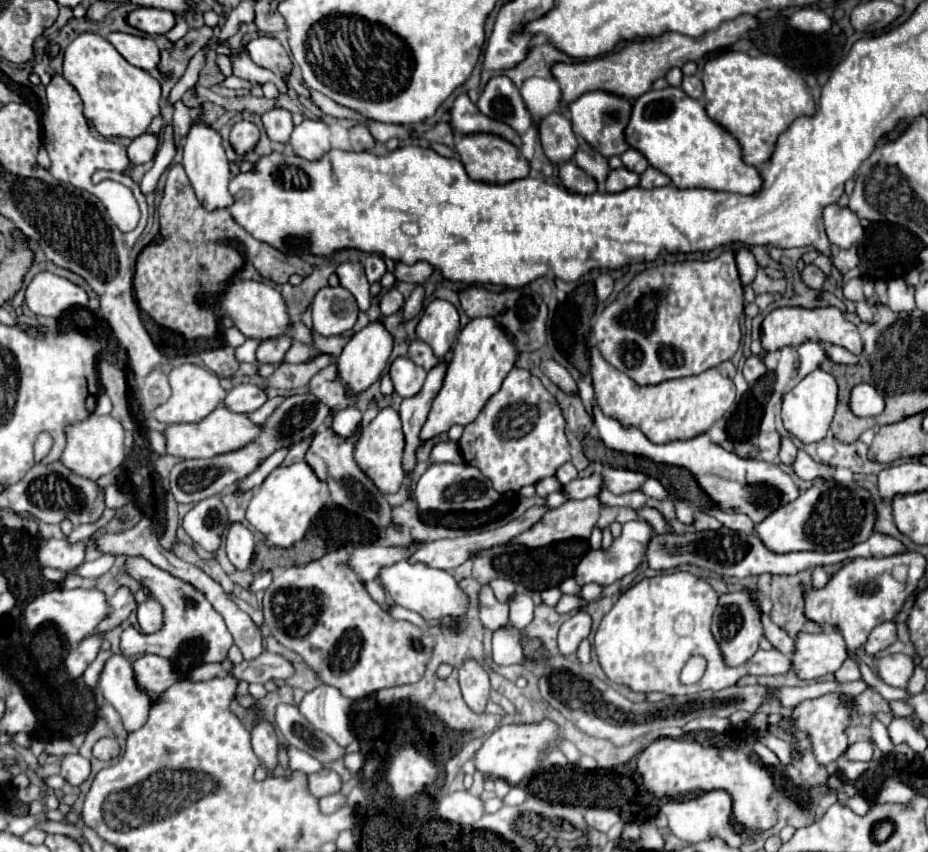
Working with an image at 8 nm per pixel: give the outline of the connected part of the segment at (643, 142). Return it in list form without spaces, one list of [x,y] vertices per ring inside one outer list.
[[[665,87],[661,91],[647,91],[633,103],[633,113],[629,119],[629,125],[625,127],[625,139],[629,147],[635,147],[637,151],[645,153],[651,167],[665,173],[671,183],[679,189],[693,189],[693,187],[705,187],[713,191],[735,191],[741,195],[753,195],[761,189],[761,177],[759,171],[753,165],[747,165],[741,155],[739,141],[725,131],[721,125],[711,121],[705,113],[705,107],[701,101],[691,99],[677,87]]]

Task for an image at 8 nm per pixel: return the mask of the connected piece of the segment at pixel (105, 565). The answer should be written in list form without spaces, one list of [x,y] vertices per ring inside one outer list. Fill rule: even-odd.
[[[101,555],[99,559],[95,559],[95,561],[91,561],[91,563],[81,563],[81,565],[75,569],[75,573],[77,573],[79,577],[95,579],[95,577],[107,573],[107,571],[111,569],[113,561],[115,561],[113,555]]]

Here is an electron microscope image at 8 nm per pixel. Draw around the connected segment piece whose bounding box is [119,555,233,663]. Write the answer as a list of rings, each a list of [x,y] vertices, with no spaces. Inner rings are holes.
[[[141,555],[127,557],[123,571],[129,577],[133,577],[135,581],[139,581],[145,589],[149,589],[151,597],[155,601],[159,601],[163,607],[163,625],[157,633],[143,635],[141,639],[135,639],[133,627],[127,627],[121,633],[119,651],[123,657],[141,655],[141,653],[155,653],[165,659],[175,659],[185,645],[193,645],[193,643],[201,647],[201,661],[205,661],[205,663],[219,663],[227,657],[227,651],[233,645],[233,637],[231,637],[229,629],[225,627],[223,617],[213,609],[213,605],[209,605],[207,597],[201,591],[193,589],[193,585],[181,581],[179,577],[173,577],[171,573],[157,569],[151,561],[147,561]]]

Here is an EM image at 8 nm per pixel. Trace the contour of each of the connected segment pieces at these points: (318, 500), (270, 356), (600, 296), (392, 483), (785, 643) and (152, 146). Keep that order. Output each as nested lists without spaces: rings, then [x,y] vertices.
[[[293,463],[293,465],[279,465],[269,473],[269,477],[261,483],[257,489],[253,501],[247,509],[247,521],[261,531],[267,541],[275,547],[291,547],[293,543],[301,541],[307,533],[313,517],[329,503],[329,489],[325,481],[321,481],[313,469],[305,463]]]
[[[289,335],[265,339],[265,341],[259,343],[257,361],[259,363],[279,363],[279,361],[283,361],[289,347],[291,347],[291,337]]]
[[[599,275],[593,283],[593,289],[595,289],[597,301],[605,301],[613,291],[613,279],[609,275]]]
[[[385,407],[377,413],[377,417],[363,429],[357,445],[355,445],[355,461],[361,467],[361,471],[377,485],[383,493],[397,493],[401,487],[401,481],[405,477],[401,459],[405,449],[405,435],[401,429],[399,413],[391,407]]]
[[[763,615],[763,629],[765,629],[765,637],[771,641],[771,645],[773,645],[775,649],[779,649],[779,651],[785,653],[785,655],[793,653],[795,641],[793,641],[783,629],[779,629],[767,615]]]
[[[143,133],[141,137],[133,139],[131,145],[127,147],[129,161],[131,161],[133,165],[149,163],[149,161],[153,161],[153,157],[155,157],[155,153],[157,153],[157,147],[159,147],[159,137],[157,137],[157,135]]]

